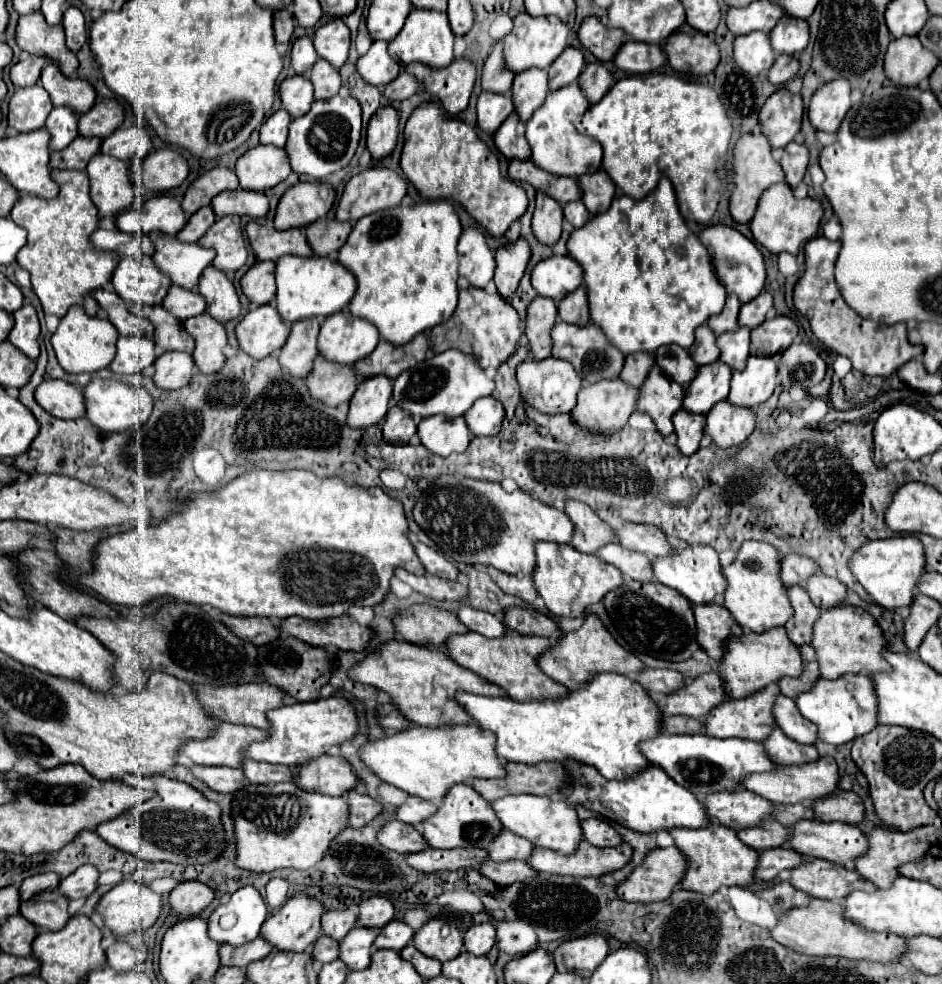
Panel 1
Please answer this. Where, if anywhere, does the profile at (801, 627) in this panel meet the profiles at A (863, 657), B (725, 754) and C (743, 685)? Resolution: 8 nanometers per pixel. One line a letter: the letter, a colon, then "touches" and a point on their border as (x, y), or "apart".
A: touches (813, 625)
B: apart
C: touches (788, 637)

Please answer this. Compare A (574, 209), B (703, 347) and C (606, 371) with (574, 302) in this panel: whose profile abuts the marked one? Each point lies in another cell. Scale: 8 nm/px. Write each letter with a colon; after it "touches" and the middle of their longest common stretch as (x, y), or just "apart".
A: apart
B: apart
C: touches (573, 323)

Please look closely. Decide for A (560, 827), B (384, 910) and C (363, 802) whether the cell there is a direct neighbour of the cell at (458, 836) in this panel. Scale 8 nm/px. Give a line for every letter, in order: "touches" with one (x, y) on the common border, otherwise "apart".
A: touches (497, 815)
B: apart
C: apart

